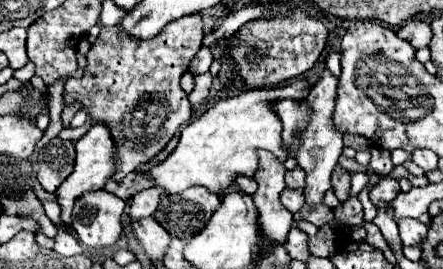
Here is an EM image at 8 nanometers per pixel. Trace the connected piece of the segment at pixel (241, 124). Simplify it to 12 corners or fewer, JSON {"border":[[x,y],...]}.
{"border":[[304,79],[218,101],[154,167],[168,195],[226,191],[252,177],[256,151],[280,163],[272,103],[302,103]]}

